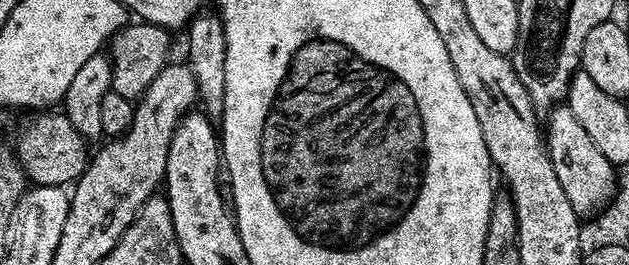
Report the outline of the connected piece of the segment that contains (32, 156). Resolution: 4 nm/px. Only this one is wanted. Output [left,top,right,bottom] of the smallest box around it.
[16,111,89,186]

